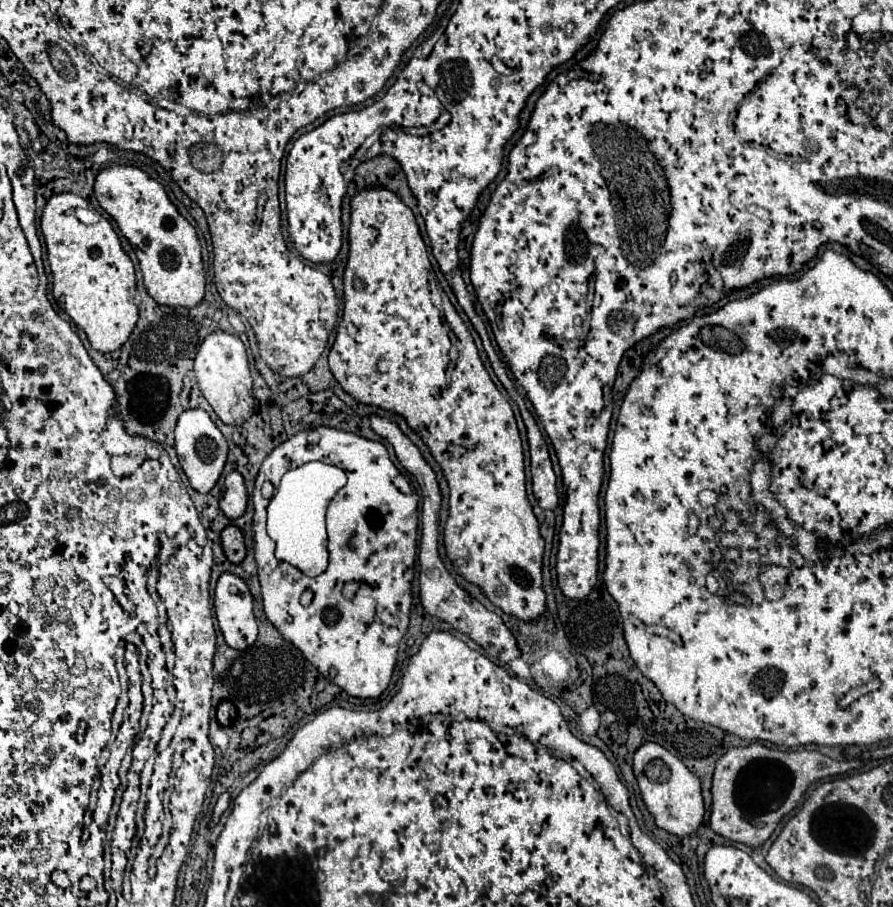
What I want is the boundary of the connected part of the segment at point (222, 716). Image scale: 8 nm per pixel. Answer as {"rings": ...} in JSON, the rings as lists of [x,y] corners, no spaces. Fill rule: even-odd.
{"rings":[[[222,700],[216,708],[216,716],[218,716],[218,724],[220,726],[228,726],[236,720],[236,706],[228,700]]]}

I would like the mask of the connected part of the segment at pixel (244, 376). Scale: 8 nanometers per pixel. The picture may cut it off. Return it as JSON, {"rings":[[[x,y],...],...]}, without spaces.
{"rings":[[[212,332],[210,336],[206,336],[194,360],[194,374],[204,398],[210,402],[210,406],[224,424],[242,426],[252,416],[254,412],[252,376],[248,368],[246,348],[238,336],[226,332]]]}

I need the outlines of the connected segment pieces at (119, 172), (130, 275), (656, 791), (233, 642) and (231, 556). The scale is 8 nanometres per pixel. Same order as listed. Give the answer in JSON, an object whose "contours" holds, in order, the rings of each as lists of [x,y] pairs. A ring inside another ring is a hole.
{"contours":[[[[110,166],[98,172],[94,196],[136,250],[148,294],[164,306],[198,306],[206,284],[200,242],[192,224],[180,216],[164,188],[136,166]]],[[[72,192],[56,194],[46,202],[42,212],[40,230],[46,242],[48,262],[52,270],[52,294],[54,299],[61,304],[64,312],[72,318],[72,322],[86,332],[90,346],[98,352],[114,352],[118,350],[130,336],[132,328],[138,320],[138,306],[134,304],[136,296],[136,270],[128,254],[122,250],[120,238],[114,232],[112,224],[103,218],[91,207],[89,200],[84,200]]],[[[642,744],[634,754],[634,776],[644,804],[654,816],[658,828],[676,836],[690,836],[698,830],[706,812],[700,792],[700,780],[684,766],[680,758],[658,744]]],[[[222,574],[214,590],[214,610],[218,626],[230,648],[246,650],[258,636],[256,618],[252,612],[252,594],[242,578]]],[[[228,526],[222,532],[222,546],[224,546],[224,554],[232,564],[240,564],[246,556],[246,546],[244,546],[244,538],[242,532],[236,526]]]]}

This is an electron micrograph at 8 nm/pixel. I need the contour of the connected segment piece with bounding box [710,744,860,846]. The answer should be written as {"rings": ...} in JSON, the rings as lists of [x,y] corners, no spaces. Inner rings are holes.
{"rings":[[[750,744],[742,748],[730,748],[718,762],[716,762],[712,778],[712,814],[710,814],[710,828],[730,842],[740,842],[746,846],[762,846],[772,832],[776,830],[782,816],[792,812],[806,792],[806,788],[822,778],[836,776],[850,772],[860,766],[860,758],[852,760],[832,760],[816,750],[772,750],[762,744]]]}

